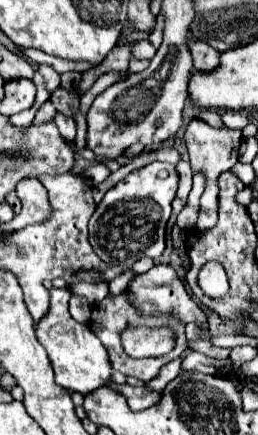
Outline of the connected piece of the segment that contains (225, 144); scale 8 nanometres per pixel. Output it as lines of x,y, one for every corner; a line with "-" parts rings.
193,119
185,129
185,145
191,157
191,169
193,173
203,173
205,177
205,191
201,195
201,211
199,219
195,223
195,231
209,231
211,225
217,225
217,177
225,171
229,171
237,163
237,151
241,145
241,131
233,131
227,127
211,127
201,119

